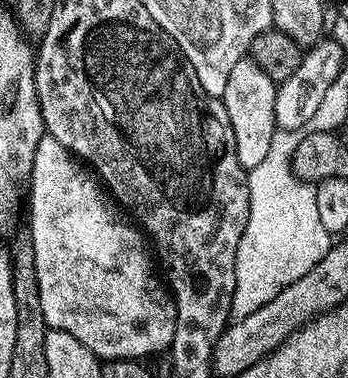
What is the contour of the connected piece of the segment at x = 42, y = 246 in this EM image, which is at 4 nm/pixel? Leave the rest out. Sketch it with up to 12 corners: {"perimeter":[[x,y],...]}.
{"perimeter":[[45,136],[26,183],[45,327],[97,358],[176,301],[99,177]]}

